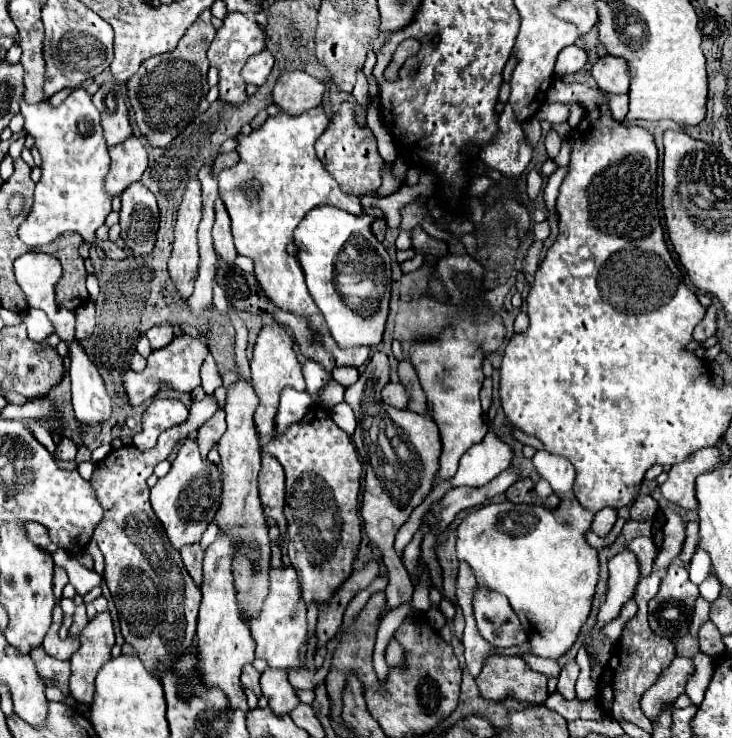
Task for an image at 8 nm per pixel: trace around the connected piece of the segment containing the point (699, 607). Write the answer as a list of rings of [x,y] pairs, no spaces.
[[[698,596],[696,598],[696,608],[694,608],[694,618],[692,618],[692,630],[690,630],[694,636],[698,636],[700,624],[704,620],[708,620],[708,610],[710,610],[710,604],[702,596]]]

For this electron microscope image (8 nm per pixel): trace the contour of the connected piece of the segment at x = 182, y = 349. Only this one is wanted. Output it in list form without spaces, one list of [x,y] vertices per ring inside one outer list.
[[[200,332],[198,336],[190,336],[190,334],[174,336],[174,340],[168,346],[154,350],[148,356],[148,360],[146,360],[148,364],[142,372],[126,370],[122,374],[122,386],[128,396],[128,402],[132,406],[138,406],[138,404],[150,400],[152,394],[158,392],[160,382],[170,384],[176,392],[192,392],[196,386],[200,386],[200,366],[202,366],[206,354],[208,354],[208,338],[204,332]]]

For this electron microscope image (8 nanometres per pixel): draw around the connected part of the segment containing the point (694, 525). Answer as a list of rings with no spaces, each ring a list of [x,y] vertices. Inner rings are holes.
[[[688,522],[686,524],[686,539],[684,546],[682,546],[682,552],[680,552],[680,560],[688,566],[692,556],[696,551],[699,542],[699,522]]]

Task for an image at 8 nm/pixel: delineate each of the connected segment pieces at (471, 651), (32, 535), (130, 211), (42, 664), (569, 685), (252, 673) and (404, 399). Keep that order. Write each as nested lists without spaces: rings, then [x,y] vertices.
[[[466,620],[466,630],[464,630],[462,644],[464,644],[465,648],[465,663],[468,666],[468,670],[470,670],[470,674],[478,676],[484,658],[494,654],[494,652],[492,652],[492,646],[488,642],[480,640],[480,634],[478,634],[478,628],[476,628],[476,620]]]
[[[26,522],[26,524],[24,524],[24,530],[26,530],[28,538],[30,538],[36,546],[44,548],[44,546],[48,546],[48,544],[50,544],[48,530],[46,530],[42,524],[36,524],[36,522]]]
[[[136,182],[122,192],[120,210],[120,236],[134,254],[150,254],[156,244],[160,210],[156,206],[154,194]]]
[[[44,648],[32,650],[30,656],[32,656],[34,664],[36,664],[36,672],[38,672],[44,680],[54,680],[54,682],[58,682],[58,688],[62,690],[62,694],[64,694],[64,696],[70,696],[70,662],[58,660],[58,658],[54,658],[54,656],[48,656],[48,654],[44,652]]]
[[[570,660],[570,662],[562,668],[562,672],[560,672],[560,676],[558,676],[558,692],[560,692],[566,700],[574,700],[574,698],[576,698],[574,684],[576,684],[578,672],[580,672],[580,670],[578,670],[576,660]]]
[[[246,664],[246,666],[242,669],[240,676],[240,681],[243,686],[252,689],[258,698],[262,696],[259,682],[260,677],[261,673],[259,673],[252,664]]]
[[[388,384],[382,392],[382,400],[394,408],[406,408],[408,404],[408,394],[402,384]]]

